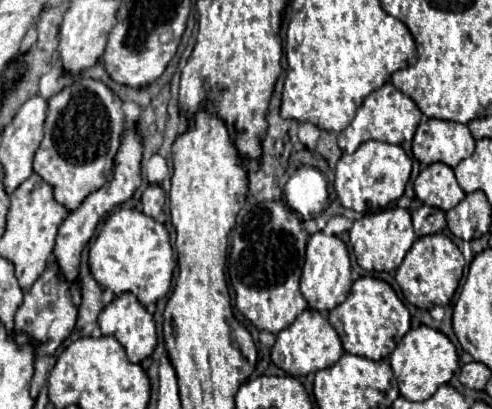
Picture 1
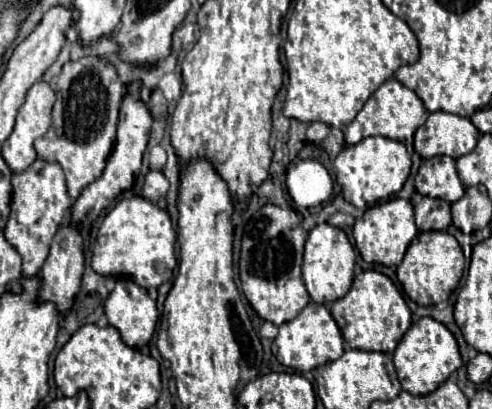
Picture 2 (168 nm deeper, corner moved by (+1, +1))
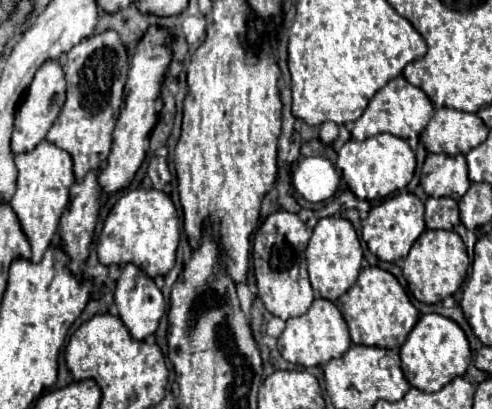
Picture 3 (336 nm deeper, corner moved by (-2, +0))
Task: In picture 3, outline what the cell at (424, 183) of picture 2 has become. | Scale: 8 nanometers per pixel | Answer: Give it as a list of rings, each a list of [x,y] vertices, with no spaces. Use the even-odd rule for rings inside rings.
[[[428,154],[422,166],[420,184],[428,196],[450,196],[454,200],[460,200],[470,188],[464,154]]]

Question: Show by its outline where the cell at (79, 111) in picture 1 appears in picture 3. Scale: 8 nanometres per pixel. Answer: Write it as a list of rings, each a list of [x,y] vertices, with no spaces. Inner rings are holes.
[[[104,30],[100,34],[84,38],[66,54],[64,74],[68,82],[68,96],[46,140],[70,152],[74,160],[76,182],[82,180],[82,176],[86,176],[88,170],[100,168],[110,154],[112,132],[120,116],[124,98],[126,72],[128,48],[122,44],[120,34],[114,30]]]

